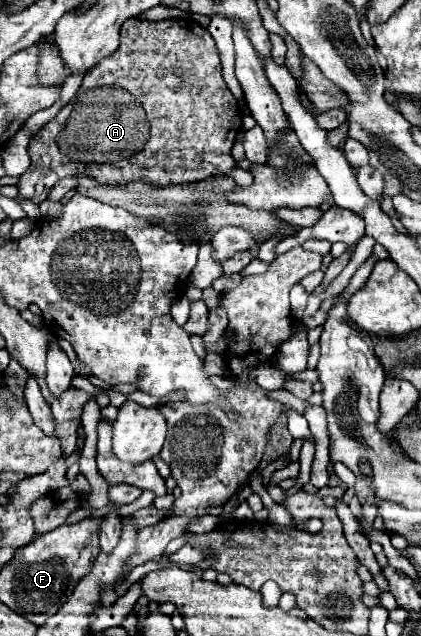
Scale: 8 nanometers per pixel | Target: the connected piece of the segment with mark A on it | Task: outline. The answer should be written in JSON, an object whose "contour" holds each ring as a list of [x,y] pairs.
{"contour":[[[127,19],[121,27],[121,45],[115,51],[115,55],[105,57],[97,67],[93,67],[85,77],[83,77],[83,85],[77,91],[77,95],[57,113],[55,119],[51,119],[43,129],[39,129],[37,137],[31,139],[29,143],[29,153],[51,153],[51,161],[43,161],[39,159],[39,163],[31,163],[29,171],[21,175],[19,181],[19,193],[27,199],[31,199],[33,203],[41,203],[47,199],[51,187],[57,185],[59,179],[65,177],[77,177],[77,175],[87,175],[95,181],[99,181],[101,185],[127,185],[127,181],[143,181],[143,183],[151,183],[157,187],[169,187],[169,185],[181,185],[181,183],[195,183],[195,181],[203,181],[207,177],[219,177],[219,175],[227,175],[231,177],[237,185],[247,187],[253,183],[253,177],[249,171],[241,169],[235,165],[235,161],[231,159],[231,147],[237,139],[237,133],[241,129],[241,111],[239,111],[239,103],[237,99],[231,95],[231,91],[227,89],[223,77],[221,77],[221,61],[219,61],[219,51],[217,45],[211,37],[211,33],[201,27],[199,23],[195,23],[193,19],[169,19],[169,21],[139,21],[139,19]]]}

